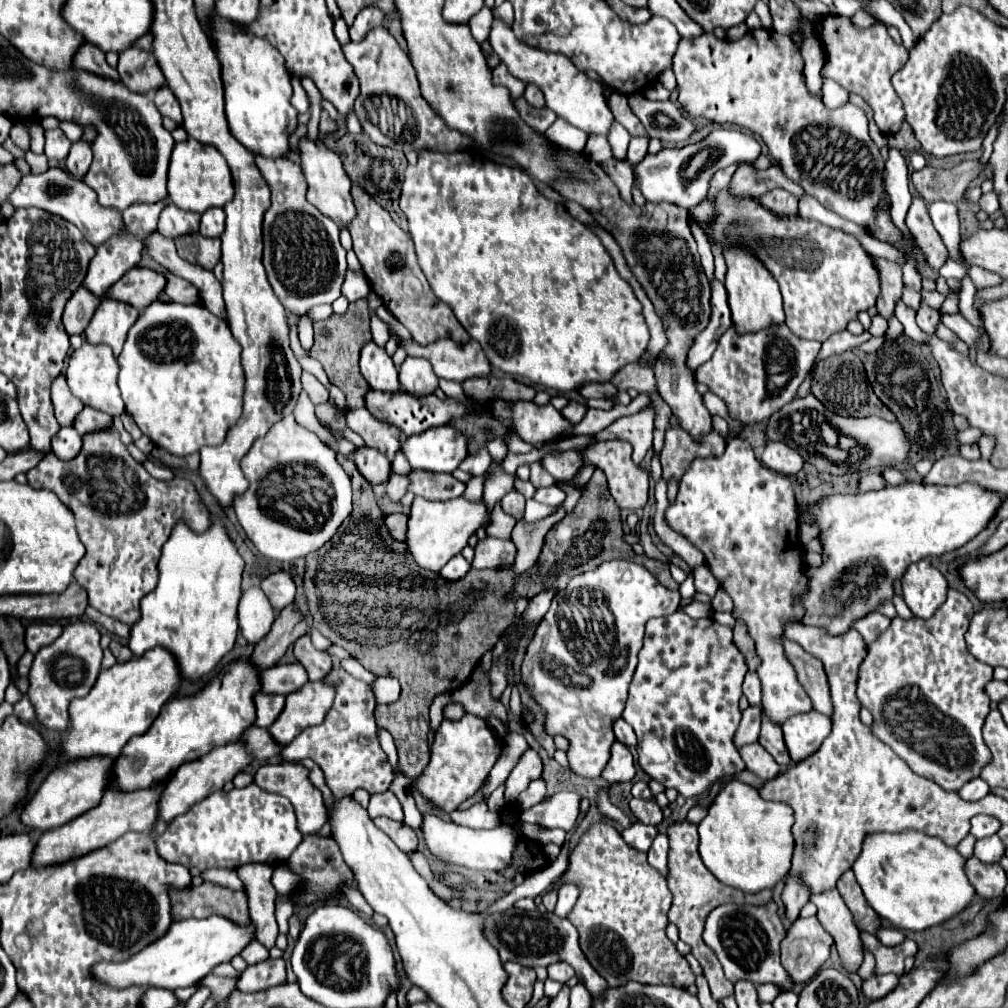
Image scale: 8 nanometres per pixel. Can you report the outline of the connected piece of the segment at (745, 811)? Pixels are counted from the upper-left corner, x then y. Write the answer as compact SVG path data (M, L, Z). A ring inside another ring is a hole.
M741 781L721 787L707 817L699 823L699 853L705 867L723 883L743 893L773 889L789 875L793 857L793 809L783 803L765 801L757 789Z

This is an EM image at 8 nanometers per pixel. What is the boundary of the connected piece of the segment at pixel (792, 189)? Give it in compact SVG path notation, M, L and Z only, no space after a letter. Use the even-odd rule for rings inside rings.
M739 165L737 171L731 177L729 183L729 195L731 197L753 197L755 201L759 197L763 197L767 191L771 189L785 189L789 193L795 193L797 199L801 199L805 193L799 185L795 185L795 181L789 181L789 177L785 177L781 173L781 169L777 169L777 165L769 167L767 171L757 171L753 165Z

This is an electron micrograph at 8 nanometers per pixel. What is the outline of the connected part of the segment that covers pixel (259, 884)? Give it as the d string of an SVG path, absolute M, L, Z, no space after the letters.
M251 863L241 865L237 869L239 879L243 881L245 895L249 901L251 919L257 925L257 941L263 943L267 949L275 945L277 937L277 921L275 921L275 899L277 891L271 883L273 865L267 863Z

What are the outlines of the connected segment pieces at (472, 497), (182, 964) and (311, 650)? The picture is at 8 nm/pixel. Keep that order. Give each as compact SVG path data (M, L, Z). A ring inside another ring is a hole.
M487 473L483 474L483 477L473 477L469 483L467 483L467 489L463 493L463 497L467 497L469 501L481 501L481 495L483 495L483 483L487 478Z
M211 915L205 919L185 919L175 921L171 929L155 943L133 955L123 963L97 963L93 973L99 981L109 983L113 987L129 987L129 985L151 985L175 991L179 987L197 985L205 975L209 975L217 965L229 963L235 955L255 939L253 921L247 925L237 925L235 921L227 921L223 915Z
M303 635L295 641L295 657L297 661L307 669L309 673L309 681L319 681L321 677L325 677L331 667L333 667L333 661L331 661L331 655L325 653L325 651L319 651L313 647L311 643L311 637L309 635Z

